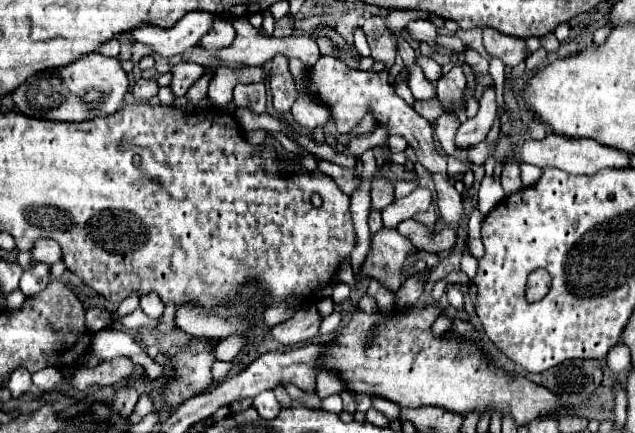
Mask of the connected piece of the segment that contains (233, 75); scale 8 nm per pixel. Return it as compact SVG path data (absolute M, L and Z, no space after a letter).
M219 66L211 78L208 98L215 106L224 107L232 101L233 90L237 84L255 84L265 80L267 80L267 70L263 66L257 66L257 68Z

